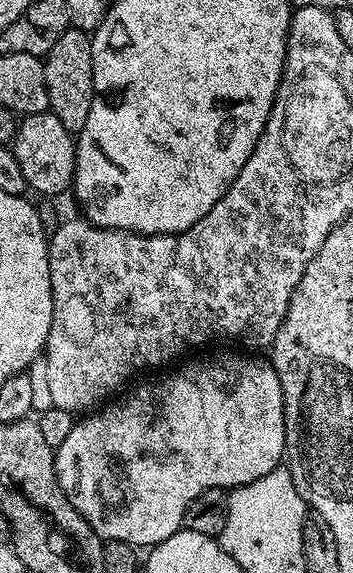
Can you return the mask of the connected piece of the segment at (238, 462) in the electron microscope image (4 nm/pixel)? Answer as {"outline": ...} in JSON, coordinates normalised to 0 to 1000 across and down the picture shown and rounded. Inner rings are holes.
{"outline":[[[666,613],[677,616],[620,616],[612,623],[586,623],[578,630],[541,630],[533,637],[518,637],[510,644],[496,644],[487,651],[473,651],[465,658],[450,658],[442,665],[416,665],[408,672],[394,672],[360,695],[351,696],[348,707],[326,707],[317,714],[283,712],[278,717],[283,721],[261,719],[255,724],[261,728],[246,728],[232,735],[232,731],[215,733],[207,752],[195,752],[193,763],[184,766],[184,773],[173,773],[173,780],[156,785],[156,824],[167,827],[167,841],[173,850],[184,857],[184,864],[207,878],[207,885],[218,885],[218,892],[238,902],[252,913],[252,920],[263,920],[263,927],[272,934],[292,939],[295,944],[351,944],[365,948],[374,955],[397,955],[394,951],[416,951],[414,955],[436,955],[453,951],[467,941],[479,941],[479,934],[507,928],[510,923],[521,921],[521,902],[527,899],[527,888],[541,878],[572,859],[584,853],[615,852],[635,857],[652,857],[666,852],[669,846],[691,846],[694,843],[717,843],[717,836],[739,836],[739,829],[762,829],[762,822],[793,817],[796,806],[805,803],[802,789],[816,782],[807,773],[807,695],[802,684],[796,682],[796,661],[785,654],[785,647],[768,637],[765,628],[739,625],[734,620],[703,620],[688,613]]]}

